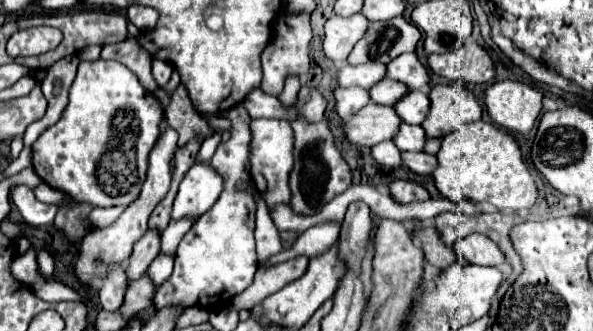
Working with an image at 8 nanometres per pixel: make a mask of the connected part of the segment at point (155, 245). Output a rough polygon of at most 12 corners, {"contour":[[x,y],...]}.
{"contour":[[150,228],[128,260],[128,280],[140,278],[160,252],[160,230]]}

